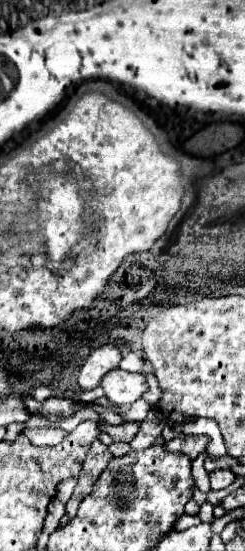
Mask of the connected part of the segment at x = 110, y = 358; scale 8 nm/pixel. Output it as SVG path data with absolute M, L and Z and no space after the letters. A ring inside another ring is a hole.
M115 346L97 348L79 370L79 386L81 390L93 390L101 384L103 376L115 370L121 362L121 352Z

